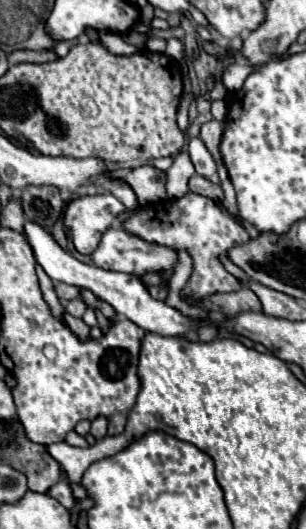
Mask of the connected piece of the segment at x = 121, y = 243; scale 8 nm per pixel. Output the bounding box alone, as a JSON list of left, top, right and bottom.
[92,226,178,280]

